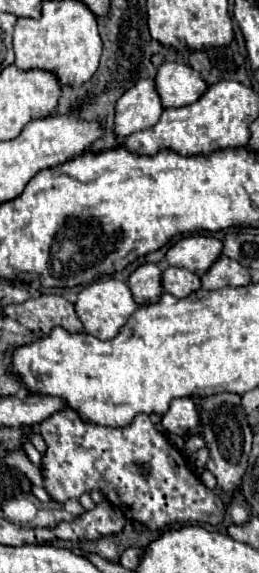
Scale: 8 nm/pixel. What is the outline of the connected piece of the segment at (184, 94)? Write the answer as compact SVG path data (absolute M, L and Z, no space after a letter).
M174 61L158 69L156 89L164 107L186 107L206 93L208 83L190 65Z

